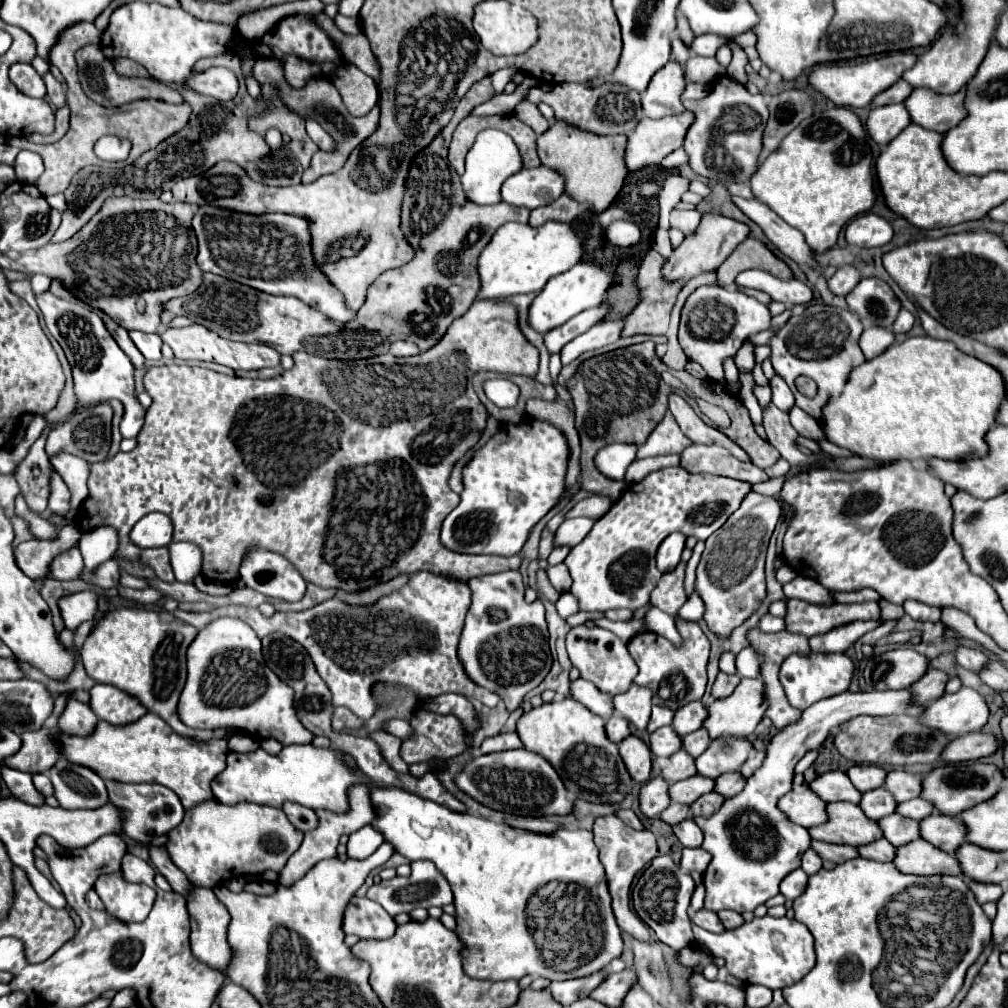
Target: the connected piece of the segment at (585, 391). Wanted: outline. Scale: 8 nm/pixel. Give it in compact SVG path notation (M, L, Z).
M646 341L640 345L630 345L630 347L622 347L622 349L614 349L596 357L586 359L576 375L568 381L568 391L572 393L574 405L576 405L576 429L580 433L580 441L582 441L582 489L584 491L596 491L600 495L610 497L612 503L616 503L624 489L628 487L626 481L620 481L620 489L616 489L616 481L608 479L606 475L602 475L596 465L594 465L594 457L596 453L610 445L610 443L636 443L642 445L648 435L654 431L654 427L664 419L666 407L668 407L668 397L666 393L672 391L670 385L666 385L662 381L662 371L666 371L668 367L662 363L662 359L656 355L654 351L654 343Z

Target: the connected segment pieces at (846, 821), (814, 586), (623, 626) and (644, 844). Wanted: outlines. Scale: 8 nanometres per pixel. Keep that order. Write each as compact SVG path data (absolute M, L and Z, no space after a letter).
M838 801L828 805L830 821L818 827L808 829L812 839L840 845L868 845L882 837L882 829L878 829L878 821L870 821L860 805Z
M808 577L792 579L790 583L784 585L784 593L786 593L788 599L798 597L798 599L804 599L804 601L810 601L810 603L824 603L824 605L836 603L830 591L826 591L822 585L818 585L818 581L808 579Z
M596 619L594 621L598 627L604 627L608 631L612 631L614 635L618 635L624 643L628 643L634 635L642 633L642 631L648 631L646 627L646 621L644 619L630 619L630 621L610 621L610 619Z
M606 815L606 817L598 817L596 823L594 823L594 841L600 849L600 861L606 869L608 887L610 887L610 895L612 895L612 909L614 909L614 915L616 915L620 929L630 933L638 941L650 943L652 937L648 933L648 927L640 921L638 915L630 908L630 885L632 885L636 873L640 869L644 869L644 865L648 865L658 855L654 833L650 833L648 829L636 831L636 829L624 825L624 821L620 817Z

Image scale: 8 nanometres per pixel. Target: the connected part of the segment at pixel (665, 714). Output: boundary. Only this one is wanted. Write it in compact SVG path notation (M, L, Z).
M654 705L654 707L652 707L652 719L650 719L646 731L652 733L652 731L656 731L658 727L670 725L672 719L674 719L674 711L672 711L672 709L666 709L666 707L658 707L658 705Z

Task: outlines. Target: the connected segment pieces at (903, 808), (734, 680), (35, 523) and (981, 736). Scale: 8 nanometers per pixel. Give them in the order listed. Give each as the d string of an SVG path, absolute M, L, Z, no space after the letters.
M918 797L918 799L910 799L910 801L906 801L906 803L900 803L896 811L898 811L900 815L904 815L904 817L922 821L924 817L928 817L930 813L934 813L934 805L930 805L930 801Z
M718 673L714 685L712 685L712 699L720 699L720 697L728 697L730 693L734 693L736 685L740 683L738 675L726 675L726 673Z
M20 493L16 500L21 501L21 510L23 510L23 520L31 520L28 521L30 523L30 529L32 529L32 533L36 535L36 537L40 537L40 539L52 539L54 535L56 535L56 529L50 529L50 523L44 519L44 517L38 517L32 511L29 511L29 508L23 499L22 494Z
M974 731L970 735L962 735L956 741L952 741L944 751L942 759L946 763L960 763L960 761L974 761L980 757L988 757L996 753L996 749L1002 745L1002 741L990 733Z

